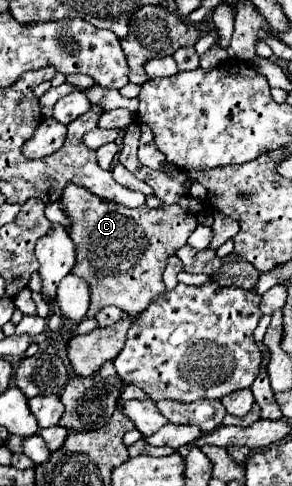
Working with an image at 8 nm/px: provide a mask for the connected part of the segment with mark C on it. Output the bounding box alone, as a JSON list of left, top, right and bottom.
[60,185,198,317]

